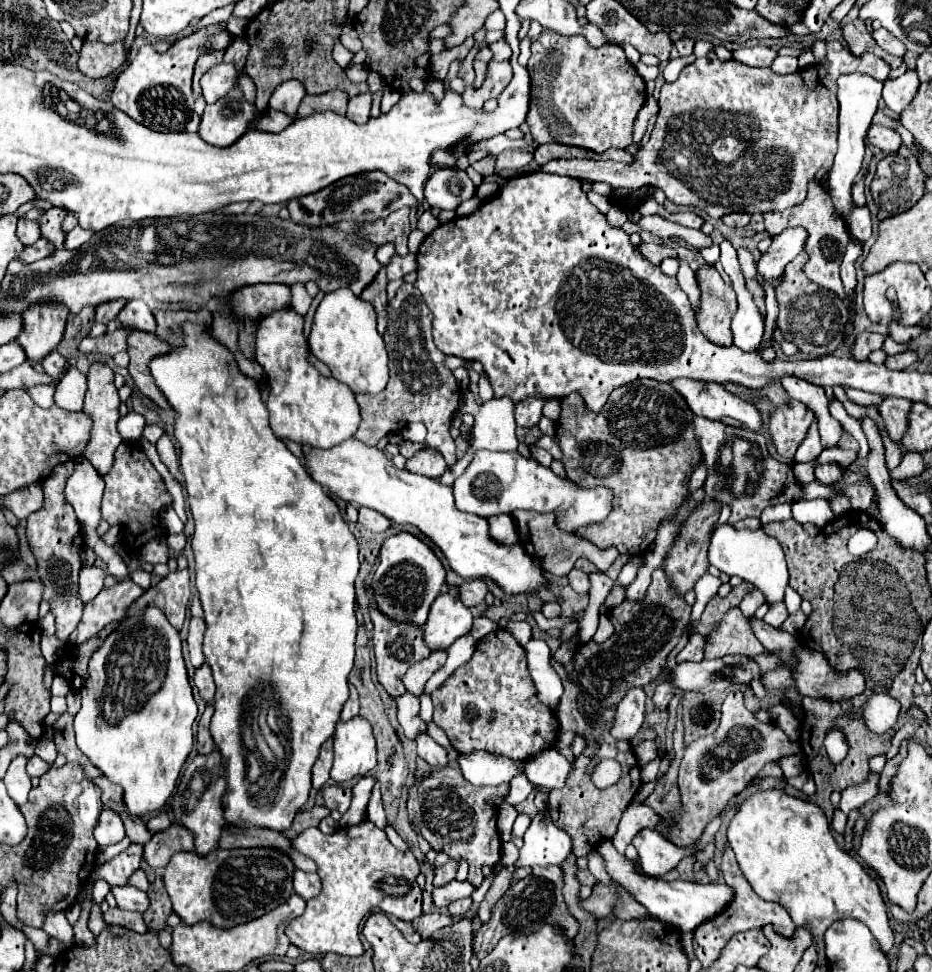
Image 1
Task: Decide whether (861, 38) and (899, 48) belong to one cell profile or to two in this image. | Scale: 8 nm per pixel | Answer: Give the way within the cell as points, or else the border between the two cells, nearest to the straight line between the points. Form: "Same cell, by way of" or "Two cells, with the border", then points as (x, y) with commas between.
Two cells, with the border (872, 33), (873, 39), (875, 39), (877, 45), (883, 51), (895, 57), (903, 58)

